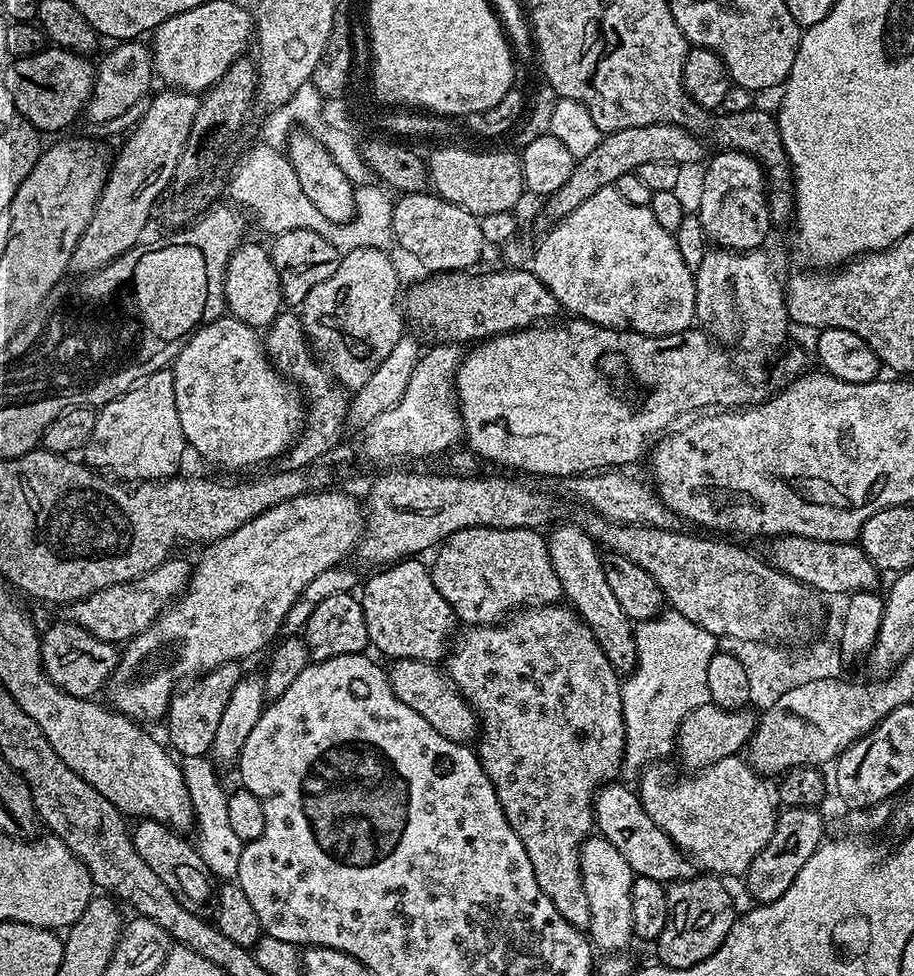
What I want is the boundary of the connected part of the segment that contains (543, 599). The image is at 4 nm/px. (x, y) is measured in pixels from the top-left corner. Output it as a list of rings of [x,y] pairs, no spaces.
[[[463,528],[457,532],[451,532],[445,540],[435,549],[436,561],[431,561],[430,571],[432,581],[438,590],[438,594],[442,594],[442,598],[446,598],[446,602],[452,607],[452,613],[456,615],[457,621],[464,626],[487,626],[497,623],[505,614],[511,613],[513,610],[519,610],[525,606],[535,606],[538,604],[551,604],[561,599],[560,583],[552,569],[550,562],[550,554],[548,553],[548,542],[543,535],[535,528]]]

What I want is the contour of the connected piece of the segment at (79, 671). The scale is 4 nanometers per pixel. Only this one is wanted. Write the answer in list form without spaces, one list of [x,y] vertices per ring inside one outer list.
[[[65,622],[56,624],[48,633],[43,633],[40,662],[49,679],[65,692],[72,696],[92,698],[111,676],[113,679],[118,668],[118,648],[115,644],[107,644],[104,640],[94,638],[94,634],[90,634],[82,626]]]

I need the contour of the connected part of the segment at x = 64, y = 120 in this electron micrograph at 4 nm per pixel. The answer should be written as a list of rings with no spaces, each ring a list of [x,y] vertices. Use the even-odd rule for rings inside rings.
[[[45,46],[39,52],[29,56],[17,56],[3,69],[2,83],[6,90],[10,90],[10,98],[14,98],[14,106],[41,134],[47,132],[60,132],[67,124],[72,124],[76,120],[76,115],[81,115],[90,97],[92,97],[92,82],[94,79],[94,64],[87,55],[79,52],[71,52],[68,48],[58,48],[55,46]]]

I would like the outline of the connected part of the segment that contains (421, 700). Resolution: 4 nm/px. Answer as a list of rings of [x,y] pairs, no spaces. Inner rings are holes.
[[[426,660],[391,661],[387,669],[388,685],[402,702],[406,702],[406,706],[410,706],[410,710],[414,710],[414,714],[422,714],[422,718],[426,718],[426,722],[430,722],[430,726],[442,734],[442,738],[468,744],[471,736],[473,739],[478,732],[476,713],[464,701],[464,695],[457,690],[455,684],[436,667],[435,663]]]

